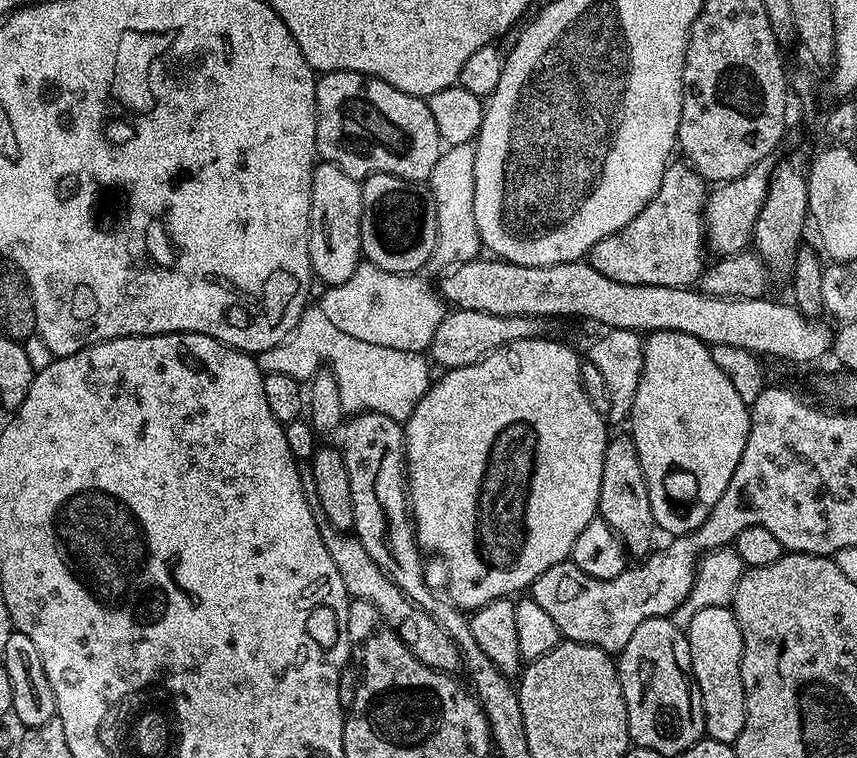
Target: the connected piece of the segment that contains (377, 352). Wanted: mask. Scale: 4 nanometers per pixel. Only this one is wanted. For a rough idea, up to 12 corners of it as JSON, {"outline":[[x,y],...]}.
{"outline":[[319,306],[259,353],[308,382],[323,360],[346,408],[404,422],[430,387],[418,352],[342,334]]}

